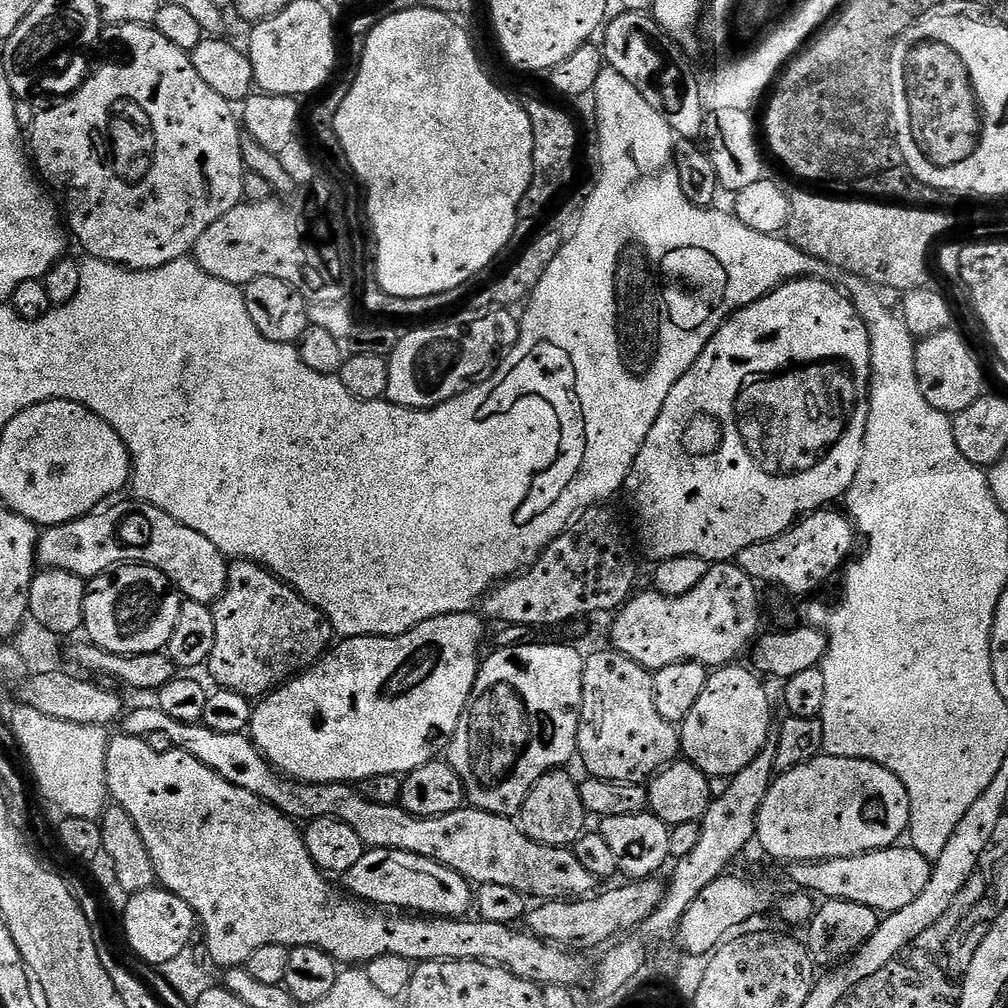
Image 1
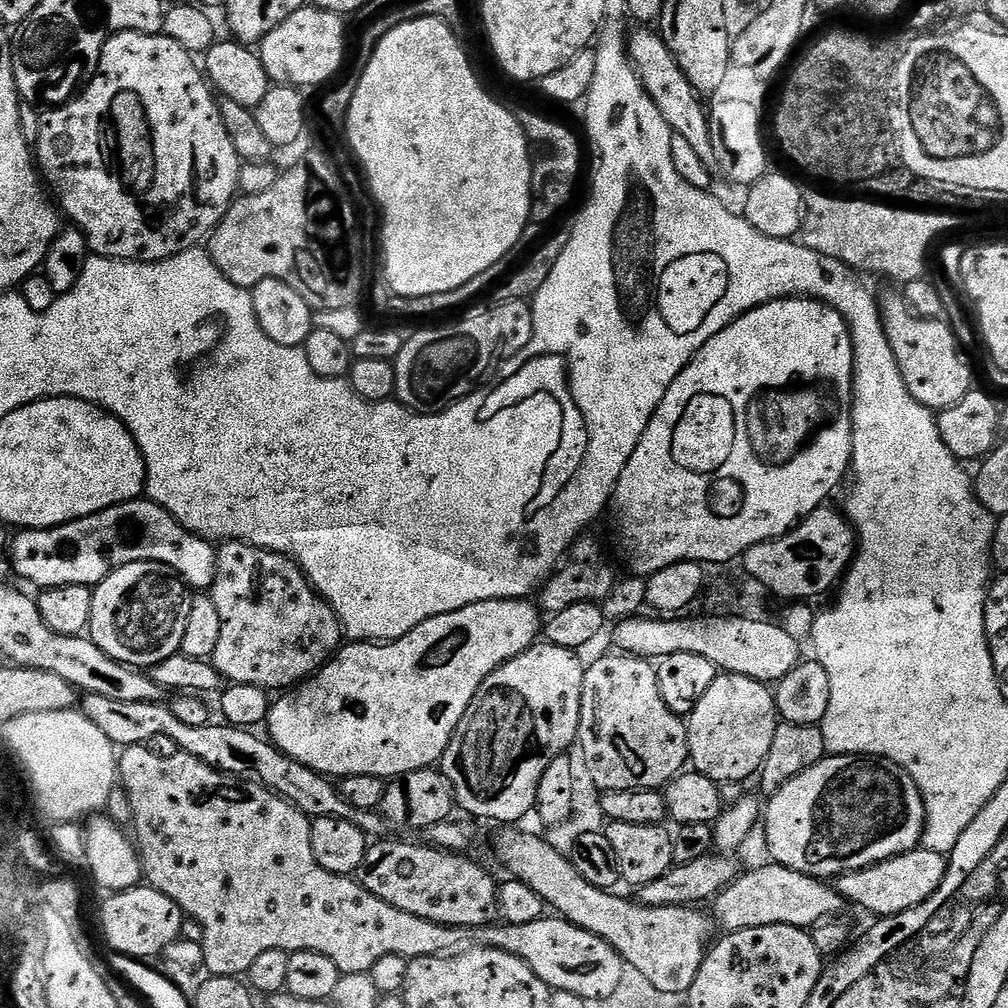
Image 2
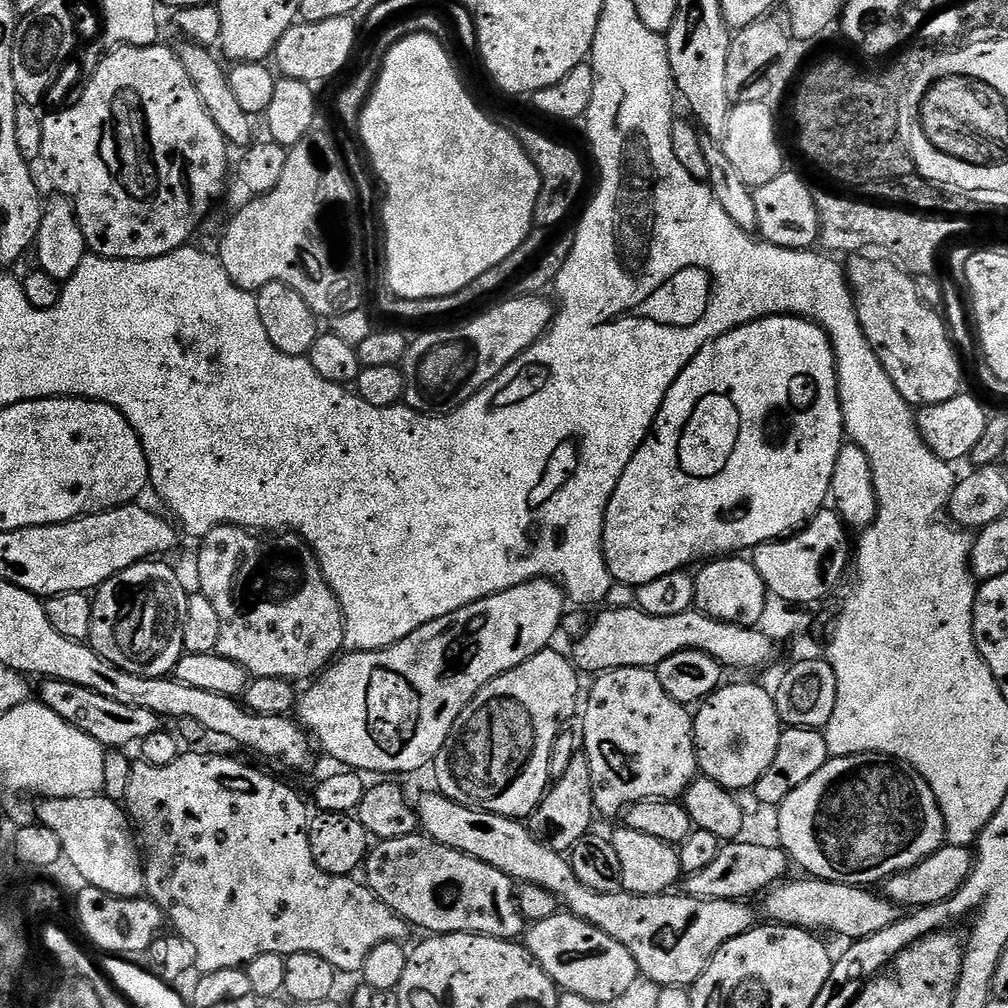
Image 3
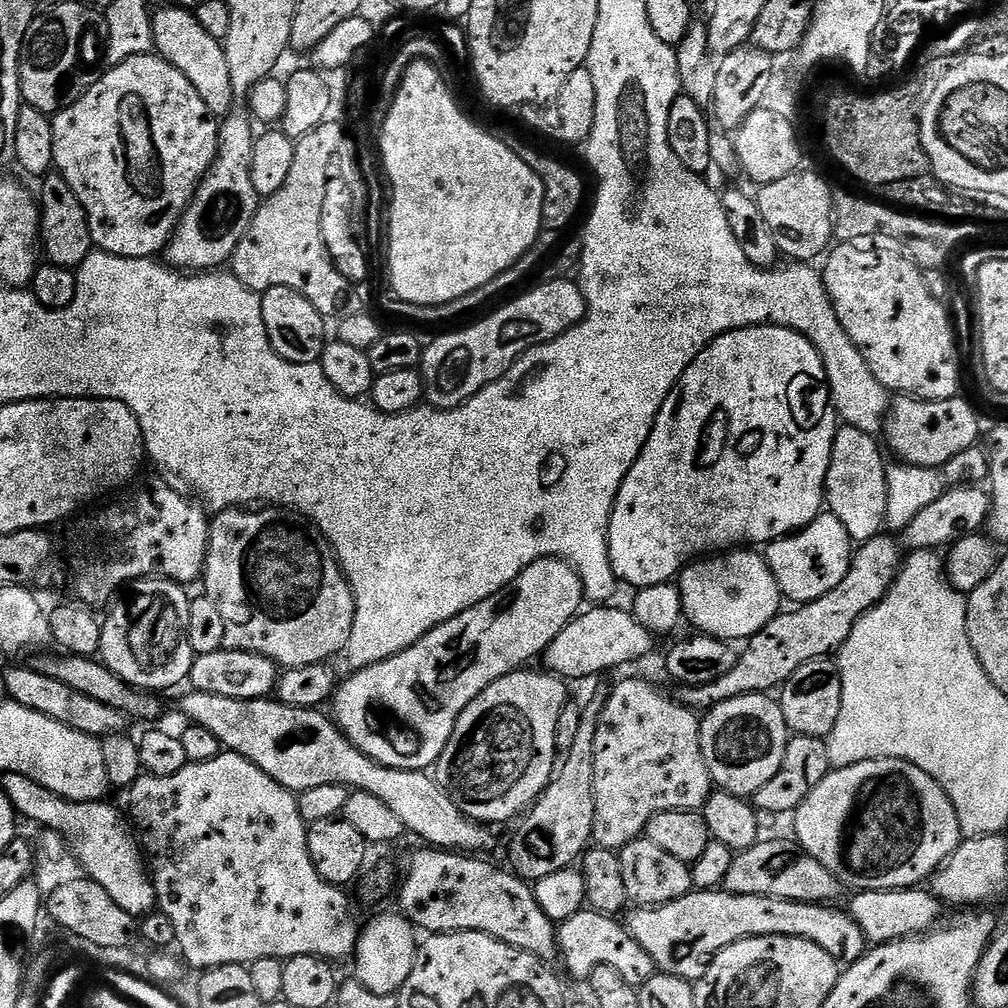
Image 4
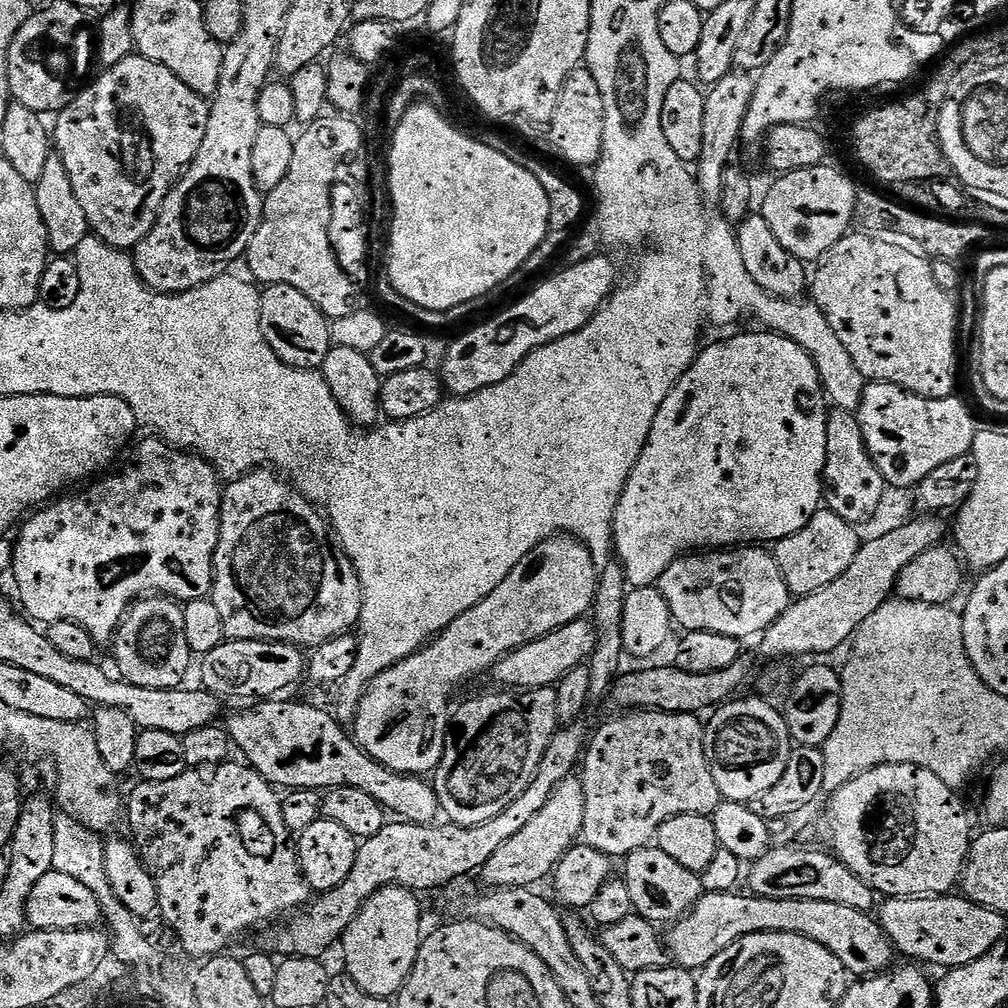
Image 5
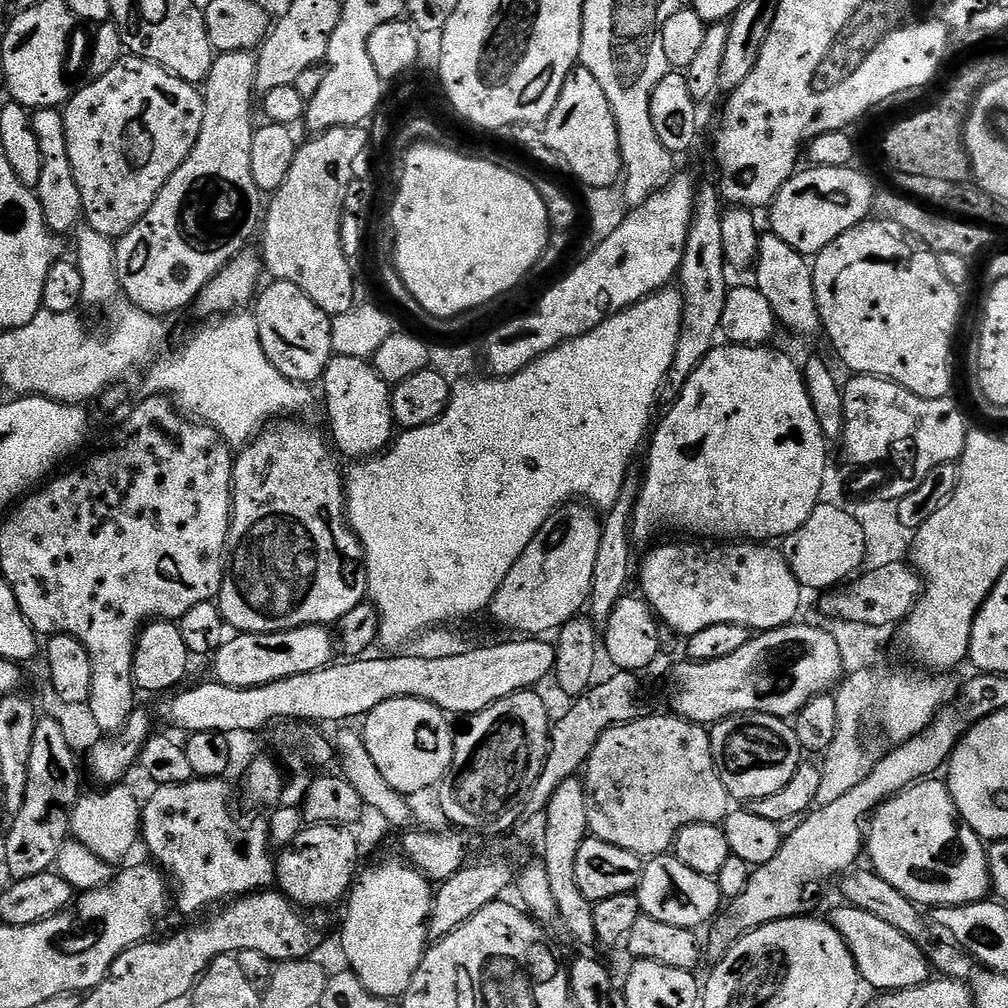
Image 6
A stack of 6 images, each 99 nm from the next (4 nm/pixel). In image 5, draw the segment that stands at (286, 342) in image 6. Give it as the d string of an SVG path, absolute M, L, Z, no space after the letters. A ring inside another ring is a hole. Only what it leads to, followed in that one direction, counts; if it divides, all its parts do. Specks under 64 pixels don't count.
M270 284L261 291L260 325L274 354L278 354L281 362L289 364L291 368L323 369L326 354L334 347L328 317L321 314L318 306L314 306L314 302L310 302L302 290L294 290L294 286Z

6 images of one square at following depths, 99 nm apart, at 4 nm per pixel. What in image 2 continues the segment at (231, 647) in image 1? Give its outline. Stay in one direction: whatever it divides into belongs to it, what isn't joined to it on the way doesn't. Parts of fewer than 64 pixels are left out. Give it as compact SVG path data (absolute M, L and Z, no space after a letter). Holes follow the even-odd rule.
M230 540L221 543L216 548L216 577L210 589L210 595L214 606L218 609L218 618L222 618L222 638L218 638L218 647L214 650L210 663L217 668L221 677L228 684L245 684L246 686L258 686L265 690L280 688L279 690L292 690L310 676L315 676L333 656L336 655L342 644L342 629L340 619L336 616L335 610L318 595L315 588L304 576L304 571L296 561L289 556L283 556L277 552L271 552L265 548L255 548L253 544L243 544L241 540Z

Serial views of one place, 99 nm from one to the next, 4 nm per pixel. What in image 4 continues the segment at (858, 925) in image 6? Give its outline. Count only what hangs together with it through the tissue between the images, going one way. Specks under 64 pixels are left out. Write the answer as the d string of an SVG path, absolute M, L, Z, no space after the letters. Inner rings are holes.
M693 890L688 895L678 898L669 904L657 904L655 906L636 906L627 913L626 927L628 933L650 954L650 958L656 963L661 973L677 976L689 982L700 980L706 974L710 958L739 940L745 940L751 936L797 936L803 940L814 942L826 950L837 962L845 965L853 964L859 956L866 951L866 941L862 930L853 922L847 911L839 912L827 903L803 904L797 900L783 900L782 898L766 898L765 896L736 896L732 892L713 890L702 892Z

